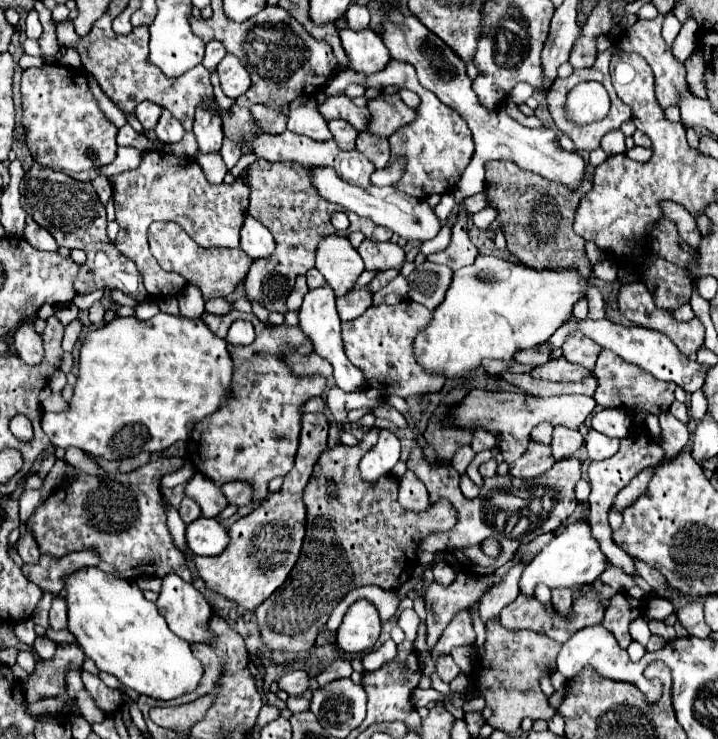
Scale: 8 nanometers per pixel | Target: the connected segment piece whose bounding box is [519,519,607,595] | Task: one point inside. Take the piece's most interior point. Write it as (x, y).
(573, 558)

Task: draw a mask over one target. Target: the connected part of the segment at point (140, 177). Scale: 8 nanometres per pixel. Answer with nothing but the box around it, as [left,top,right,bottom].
[111,151,249,297]

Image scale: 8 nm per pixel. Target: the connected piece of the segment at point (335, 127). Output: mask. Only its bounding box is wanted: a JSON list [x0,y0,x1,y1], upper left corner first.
[329,121,357,151]

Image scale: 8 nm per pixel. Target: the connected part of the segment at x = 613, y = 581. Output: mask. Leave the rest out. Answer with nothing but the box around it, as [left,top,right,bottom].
[601,567,637,591]

